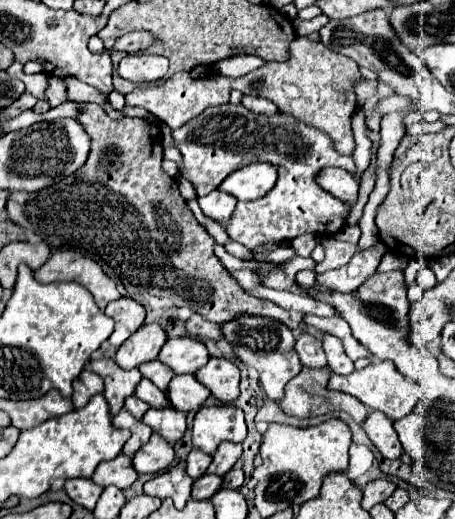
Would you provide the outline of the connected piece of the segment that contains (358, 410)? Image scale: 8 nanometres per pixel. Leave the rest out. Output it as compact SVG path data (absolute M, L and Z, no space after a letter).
M304 367L300 371L300 375L296 375L288 385L286 385L286 395L284 399L278 403L282 407L282 411L286 415L292 415L292 417L318 417L318 415L326 415L330 411L346 411L358 425L362 425L368 417L368 407L364 407L364 403L360 403L358 399L354 399L352 395L346 395L346 393L336 393L336 391L328 391L326 389L326 383L328 383L328 375L330 375L330 369L324 367L324 369L308 369Z

